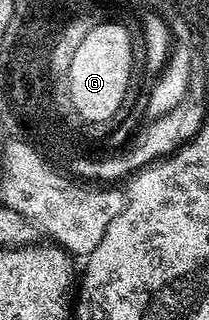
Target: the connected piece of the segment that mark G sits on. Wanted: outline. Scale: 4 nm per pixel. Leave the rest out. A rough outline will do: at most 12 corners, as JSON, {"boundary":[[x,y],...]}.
{"boundary":[[100,22],[72,56],[71,104],[110,120],[130,90],[129,29]]}

